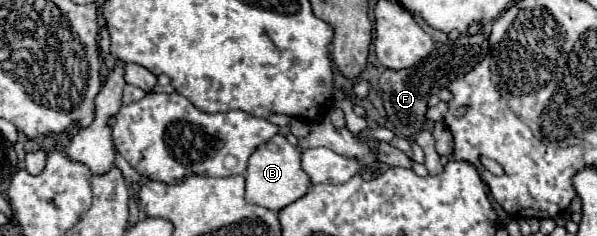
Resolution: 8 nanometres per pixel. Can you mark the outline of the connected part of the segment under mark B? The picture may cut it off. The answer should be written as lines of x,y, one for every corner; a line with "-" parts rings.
275,134
275,138
267,140
263,146
257,146
251,154
245,174
245,200
249,204
265,206
273,212
279,212
283,206
307,194
309,186
311,180
301,168
301,152
283,134

